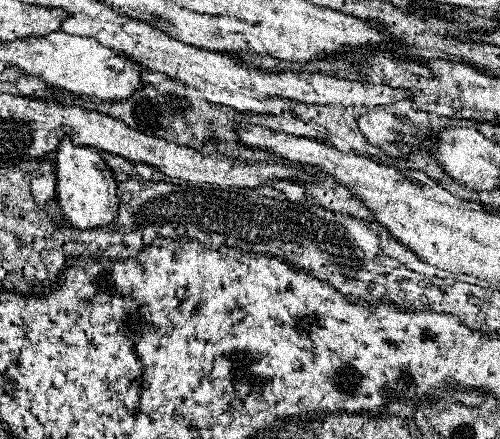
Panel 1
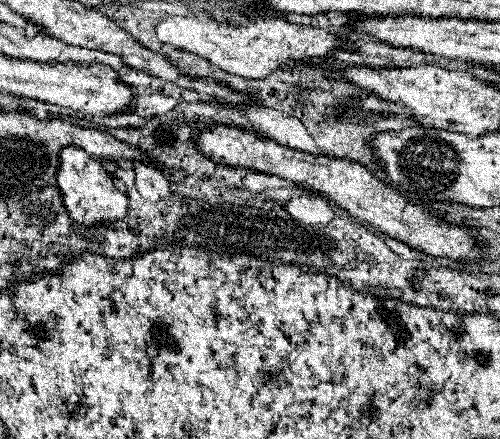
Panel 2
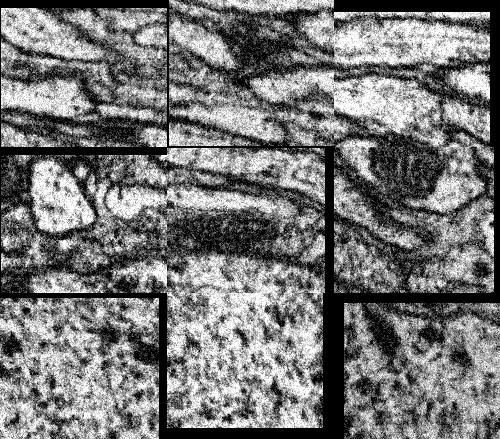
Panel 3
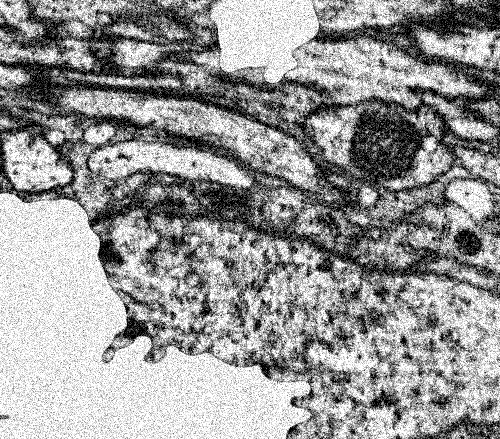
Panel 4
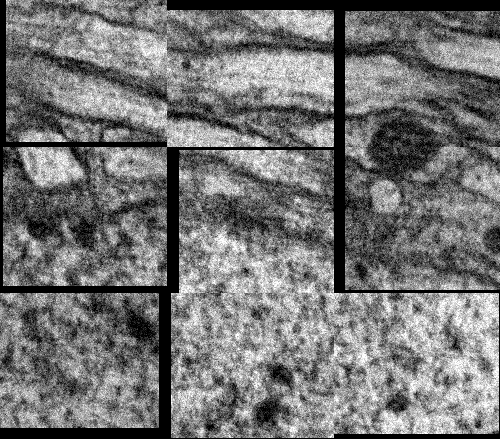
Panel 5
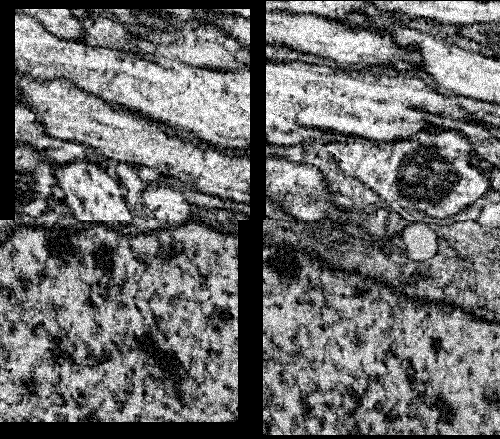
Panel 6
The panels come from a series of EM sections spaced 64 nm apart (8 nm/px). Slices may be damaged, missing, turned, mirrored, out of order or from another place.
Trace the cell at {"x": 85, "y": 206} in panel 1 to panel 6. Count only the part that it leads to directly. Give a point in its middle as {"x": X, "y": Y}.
{"x": 97, "y": 202}

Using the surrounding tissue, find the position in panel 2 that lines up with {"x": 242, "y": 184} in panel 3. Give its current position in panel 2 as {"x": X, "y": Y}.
{"x": 276, "y": 185}

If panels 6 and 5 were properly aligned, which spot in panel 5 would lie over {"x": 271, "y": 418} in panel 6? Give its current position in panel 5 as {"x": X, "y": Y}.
{"x": 239, "y": 381}

